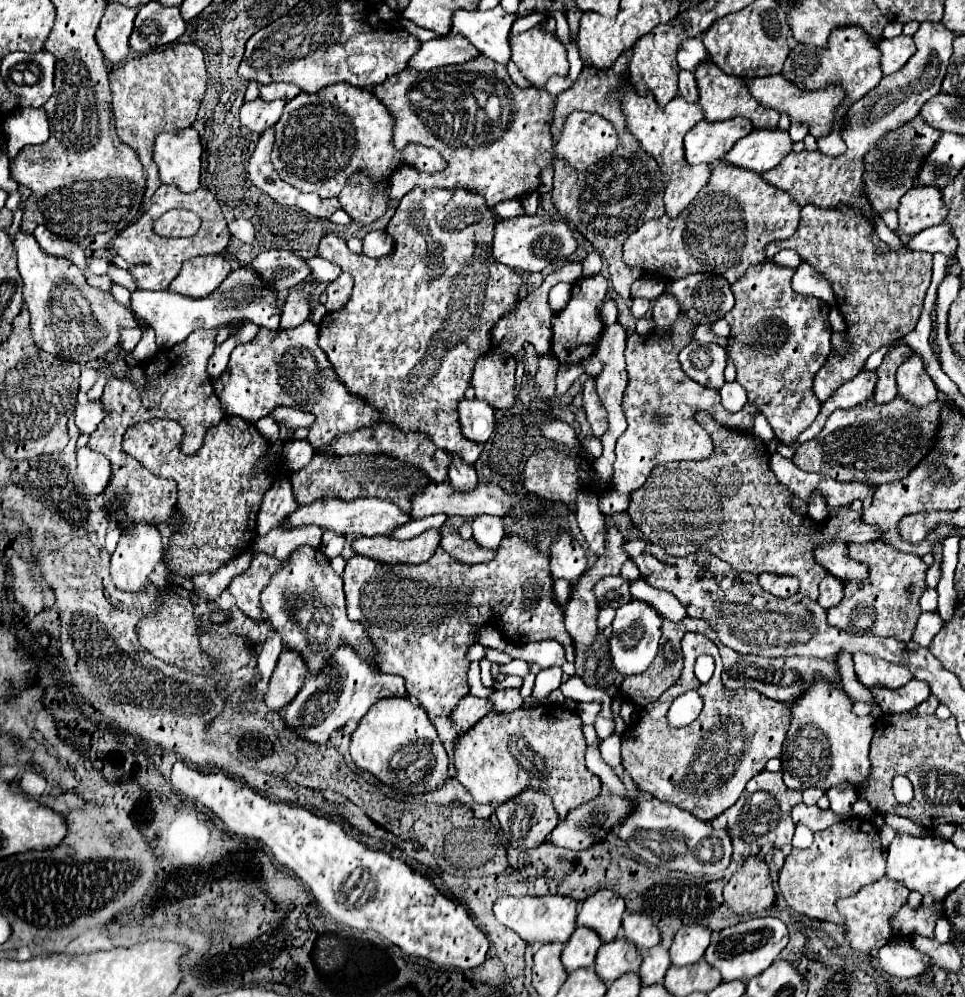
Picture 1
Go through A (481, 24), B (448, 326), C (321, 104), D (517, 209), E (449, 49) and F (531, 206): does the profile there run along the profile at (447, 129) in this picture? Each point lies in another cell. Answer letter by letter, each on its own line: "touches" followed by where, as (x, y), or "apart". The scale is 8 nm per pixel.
A: touches (493, 60)
B: touches (428, 188)
C: touches (408, 143)
D: touches (506, 199)
E: touches (443, 65)
F: touches (528, 192)

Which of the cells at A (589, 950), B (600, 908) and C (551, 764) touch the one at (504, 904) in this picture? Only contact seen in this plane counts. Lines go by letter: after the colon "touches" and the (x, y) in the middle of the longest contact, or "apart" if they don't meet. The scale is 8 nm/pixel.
A: touches (570, 936)
B: touches (576, 914)
C: apart

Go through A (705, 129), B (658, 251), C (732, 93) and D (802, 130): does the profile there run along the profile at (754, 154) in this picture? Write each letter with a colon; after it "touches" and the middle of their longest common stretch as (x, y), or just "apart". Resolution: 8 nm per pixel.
A: touches (736, 142)
B: touches (740, 167)
C: touches (766, 128)
D: touches (790, 136)

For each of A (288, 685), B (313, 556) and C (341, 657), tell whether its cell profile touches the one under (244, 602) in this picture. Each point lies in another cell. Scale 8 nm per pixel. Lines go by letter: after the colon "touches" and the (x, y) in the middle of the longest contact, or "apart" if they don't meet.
A: apart
B: touches (265, 586)
C: apart

